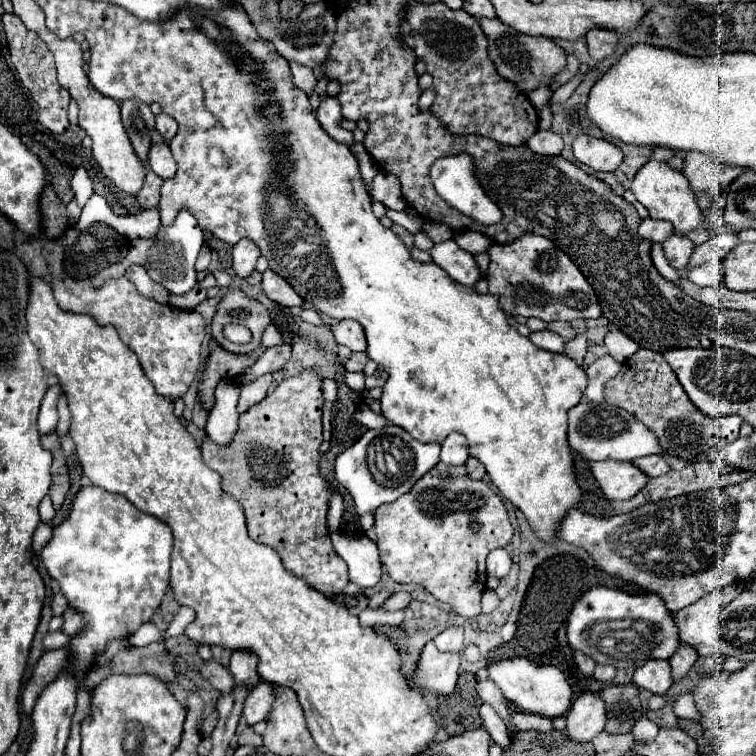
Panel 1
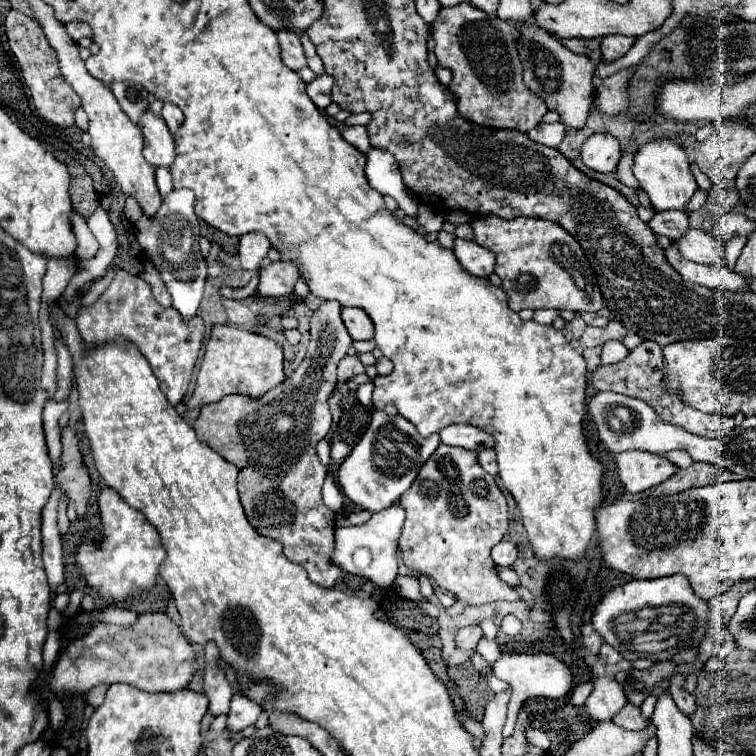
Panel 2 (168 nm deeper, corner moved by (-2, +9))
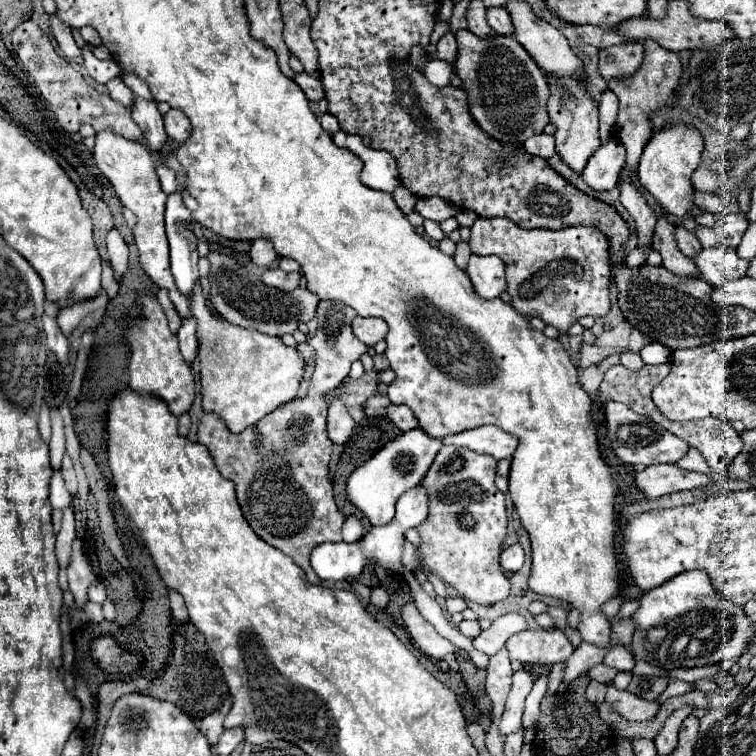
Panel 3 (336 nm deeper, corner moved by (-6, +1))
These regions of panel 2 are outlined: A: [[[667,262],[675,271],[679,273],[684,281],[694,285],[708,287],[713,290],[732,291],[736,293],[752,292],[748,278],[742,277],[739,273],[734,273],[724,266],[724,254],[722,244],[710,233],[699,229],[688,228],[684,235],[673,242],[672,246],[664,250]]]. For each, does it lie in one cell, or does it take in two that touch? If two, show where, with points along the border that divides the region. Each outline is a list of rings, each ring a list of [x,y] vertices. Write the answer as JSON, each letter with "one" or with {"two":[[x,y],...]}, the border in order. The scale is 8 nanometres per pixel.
{"A":{"two":[[673,242],[678,252],[687,259],[707,264],[723,264]]}}

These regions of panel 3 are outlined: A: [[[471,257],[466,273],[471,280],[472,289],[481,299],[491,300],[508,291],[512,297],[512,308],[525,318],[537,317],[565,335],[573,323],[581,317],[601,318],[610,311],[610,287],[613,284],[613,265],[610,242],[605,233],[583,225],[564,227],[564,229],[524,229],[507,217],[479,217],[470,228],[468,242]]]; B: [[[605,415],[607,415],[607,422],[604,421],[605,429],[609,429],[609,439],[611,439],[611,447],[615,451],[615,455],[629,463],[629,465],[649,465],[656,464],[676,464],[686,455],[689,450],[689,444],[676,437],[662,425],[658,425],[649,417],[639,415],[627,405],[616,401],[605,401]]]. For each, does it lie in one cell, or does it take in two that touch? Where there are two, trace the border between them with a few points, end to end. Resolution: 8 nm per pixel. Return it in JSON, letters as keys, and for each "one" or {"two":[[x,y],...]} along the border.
{"A":{"two":[[471,254],[494,254],[504,264],[508,290]]},"B":"one"}

